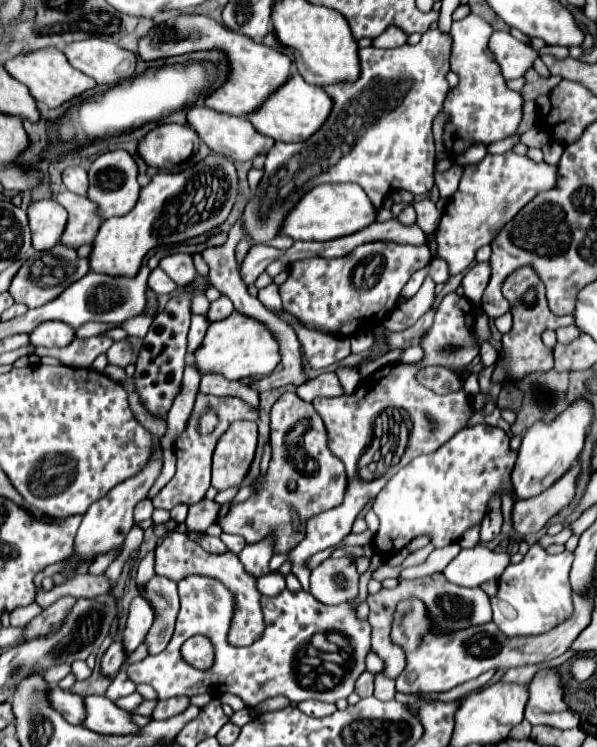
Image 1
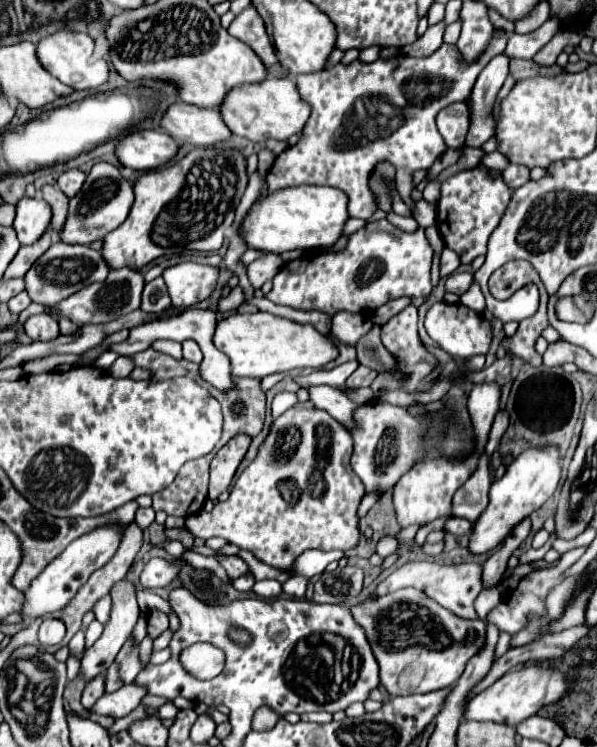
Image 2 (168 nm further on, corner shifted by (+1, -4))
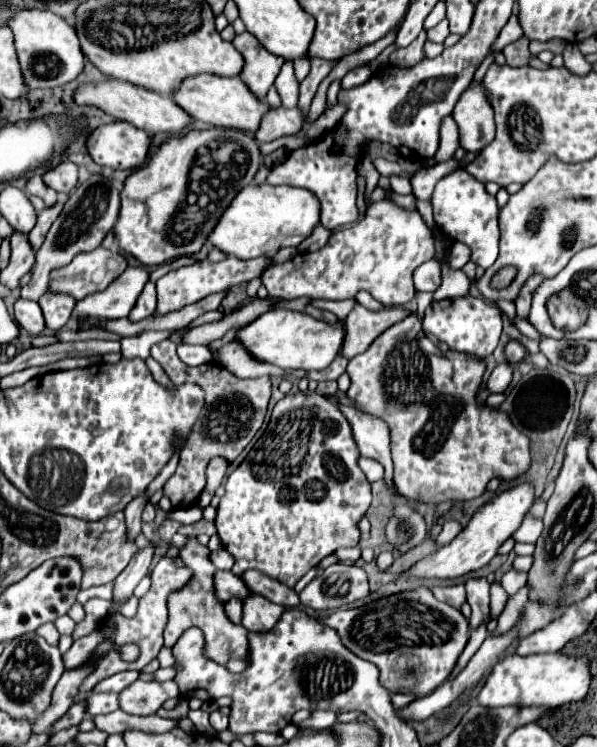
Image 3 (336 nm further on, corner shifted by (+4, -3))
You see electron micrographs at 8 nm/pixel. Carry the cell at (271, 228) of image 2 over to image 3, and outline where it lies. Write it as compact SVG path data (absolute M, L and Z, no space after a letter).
M267 183L247 185L247 189L241 189L239 197L235 197L235 201L227 207L227 213L219 219L219 225L211 233L209 241L217 249L239 259L255 259L263 255L273 257L279 249L297 247L319 223L321 203L309 189L289 185L271 187Z

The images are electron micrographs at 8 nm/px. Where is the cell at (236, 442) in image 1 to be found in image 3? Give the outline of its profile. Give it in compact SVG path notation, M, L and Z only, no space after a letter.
M213 457L209 461L209 465L207 465L207 485L205 485L207 493L215 495L217 487L223 483L227 467L229 467L229 461L225 457Z

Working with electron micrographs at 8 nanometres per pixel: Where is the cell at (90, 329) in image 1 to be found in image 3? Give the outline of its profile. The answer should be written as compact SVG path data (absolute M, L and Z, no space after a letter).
M45 293L39 299L39 307L45 315L45 325L51 331L59 331L71 315L71 309L75 307L75 299L67 295L55 295L55 293Z

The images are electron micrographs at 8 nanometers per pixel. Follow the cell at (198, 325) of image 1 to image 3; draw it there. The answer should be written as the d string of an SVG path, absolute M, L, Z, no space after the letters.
M183 343L177 347L177 355L183 363L187 365L203 365L203 363L209 363L211 361L211 353L207 347L203 345L189 345L189 343Z

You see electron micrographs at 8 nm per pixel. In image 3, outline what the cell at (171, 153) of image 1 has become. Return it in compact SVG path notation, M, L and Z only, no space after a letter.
M119 121L103 125L89 135L89 153L95 163L111 169L137 169L145 163L151 147L151 135L131 123Z

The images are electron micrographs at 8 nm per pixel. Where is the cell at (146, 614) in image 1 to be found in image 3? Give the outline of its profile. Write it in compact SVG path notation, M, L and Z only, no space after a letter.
M138 679L119 693L119 705L131 715L155 715L171 697L179 697L179 689L173 681L157 683Z

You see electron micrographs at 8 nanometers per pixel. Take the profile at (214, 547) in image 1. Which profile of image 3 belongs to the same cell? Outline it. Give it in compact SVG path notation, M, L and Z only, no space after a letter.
M249 569L247 573L243 573L241 579L245 581L245 585L253 593L263 595L277 605L283 605L283 607L297 607L299 605L299 595L291 587L287 587L287 585L283 585L263 573L257 573L255 569Z

